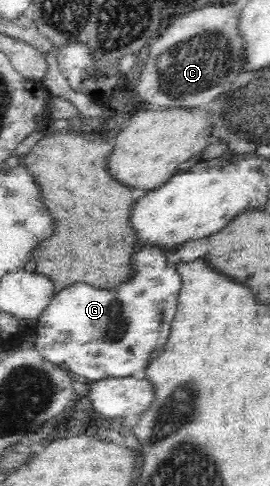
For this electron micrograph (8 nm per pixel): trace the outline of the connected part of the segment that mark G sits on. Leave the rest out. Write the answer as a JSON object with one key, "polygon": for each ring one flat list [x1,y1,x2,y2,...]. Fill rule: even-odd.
{"polygon":[[145,246,139,249,128,263,130,276,110,288,77,282,55,292,38,315,35,350,39,356,53,366,95,382,106,378,132,377,135,371,145,370,149,366,151,353,164,347,170,335,182,285,177,265,167,263,166,253,159,247]]}

